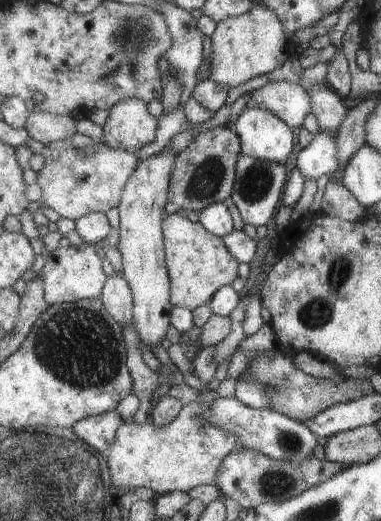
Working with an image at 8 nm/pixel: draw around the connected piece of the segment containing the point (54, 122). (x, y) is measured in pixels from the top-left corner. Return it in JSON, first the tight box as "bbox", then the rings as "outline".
{"bbox":[24,112,76,146],"outline":[[[33,112],[24,128],[29,132],[30,138],[45,146],[76,133],[75,120],[72,115],[55,116],[46,112]]]}

